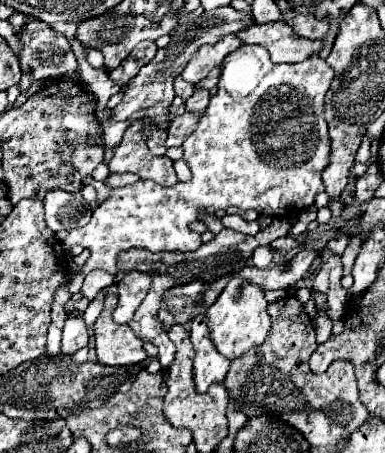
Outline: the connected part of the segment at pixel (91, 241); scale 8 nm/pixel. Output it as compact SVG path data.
M243 44L231 52L221 64L221 76L217 94L211 98L197 130L183 142L185 162L189 164L193 178L189 182L177 182L171 188L163 188L151 180L139 180L131 186L113 188L109 196L93 212L93 218L83 228L75 228L63 240L63 246L81 244L89 250L87 262L81 266L81 274L93 270L105 270L117 274L119 254L131 248L145 248L151 252L193 252L201 246L201 238L191 232L189 224L197 220L199 208L217 212L219 208L237 206L241 210L257 210L269 216L295 216L303 212L303 206L311 206L315 196L325 190L321 174L329 166L329 134L323 118L323 98L333 80L333 68L319 56L307 58L299 64L273 64L269 52L261 46Z

